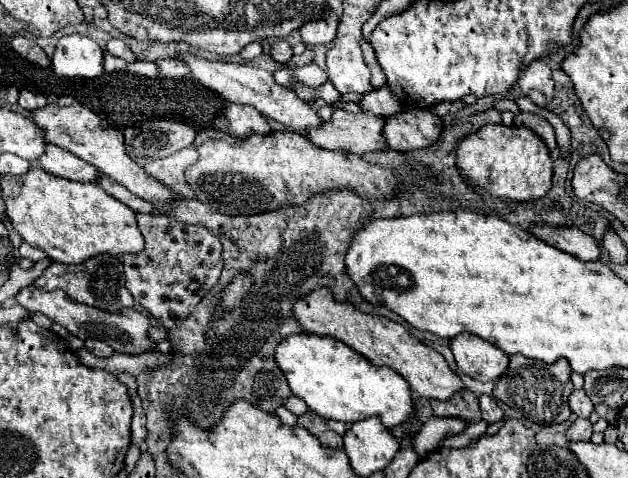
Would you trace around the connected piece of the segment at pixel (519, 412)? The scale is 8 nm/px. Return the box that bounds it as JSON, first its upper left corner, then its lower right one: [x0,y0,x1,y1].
[492,354,572,426]

